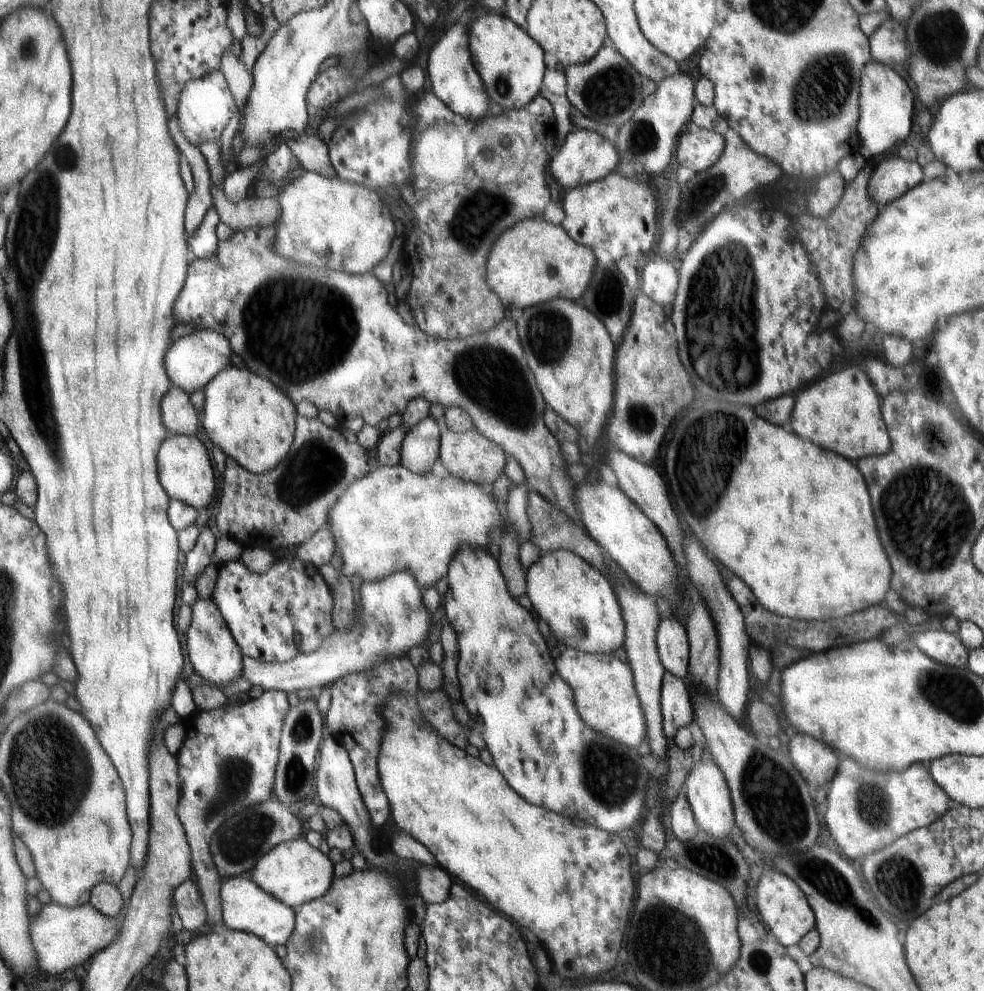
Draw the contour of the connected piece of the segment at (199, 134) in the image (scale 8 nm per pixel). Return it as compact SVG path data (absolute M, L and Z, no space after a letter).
M220 70L213 75L208 75L206 78L191 81L181 94L179 119L182 130L184 130L194 146L199 147L206 144L206 142L220 144L224 130L228 128L234 114L239 110L230 83L225 72Z

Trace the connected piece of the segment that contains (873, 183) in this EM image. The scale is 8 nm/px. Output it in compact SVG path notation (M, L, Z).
M890 156L888 160L880 160L878 166L875 164L869 176L869 196L881 210L920 184L922 177L922 167L916 161Z

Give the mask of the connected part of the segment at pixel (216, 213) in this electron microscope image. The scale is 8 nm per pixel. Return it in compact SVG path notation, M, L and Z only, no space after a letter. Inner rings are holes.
M213 206L206 215L204 222L194 234L189 235L193 258L207 259L217 255L221 240L218 238L218 225L221 219L220 211Z

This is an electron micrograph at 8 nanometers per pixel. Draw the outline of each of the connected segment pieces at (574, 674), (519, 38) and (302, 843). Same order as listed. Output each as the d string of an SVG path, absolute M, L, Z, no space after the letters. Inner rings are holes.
M565 649L558 658L558 676L573 689L577 711L594 732L618 741L625 747L638 749L648 739L648 721L641 709L634 686L633 672L627 662L616 656L590 654L578 649Z
M503 11L474 17L469 22L469 49L473 64L484 81L491 103L499 104L504 110L520 110L538 95L542 96L544 76L550 64L546 64L546 51L541 44L532 40Z
M302 837L302 840L291 840L277 844L268 855L263 856L250 878L264 891L282 904L288 905L295 912L311 900L324 896L332 884L332 862Z

